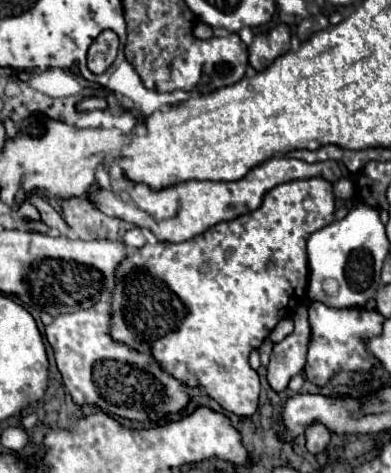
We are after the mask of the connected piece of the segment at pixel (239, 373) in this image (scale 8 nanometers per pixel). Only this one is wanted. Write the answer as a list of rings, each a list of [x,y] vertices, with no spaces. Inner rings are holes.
[[[323,177],[299,179],[299,181],[289,181],[289,183],[283,183],[283,185],[277,185],[275,189],[271,189],[271,191],[265,195],[265,199],[263,199],[263,203],[261,203],[259,209],[255,209],[255,211],[251,211],[251,213],[245,213],[245,215],[239,215],[239,217],[235,217],[235,219],[231,219],[231,221],[221,221],[221,223],[209,227],[207,231],[203,231],[201,235],[197,235],[197,237],[193,237],[193,239],[189,239],[189,241],[183,241],[183,243],[157,243],[157,245],[149,245],[149,243],[147,243],[147,245],[143,245],[143,247],[137,249],[133,255],[125,257],[125,259],[117,265],[117,269],[115,269],[115,289],[113,289],[113,293],[111,293],[111,321],[109,321],[109,335],[111,335],[111,339],[113,339],[115,343],[123,343],[123,345],[127,345],[127,347],[131,347],[131,349],[135,349],[135,351],[139,351],[139,353],[151,353],[153,359],[159,363],[159,367],[163,367],[163,371],[167,371],[169,375],[173,375],[175,379],[179,379],[181,383],[185,383],[185,385],[189,385],[189,387],[199,385],[199,387],[201,387],[209,397],[213,397],[225,411],[235,413],[235,415],[241,415],[241,417],[253,415],[255,409],[257,409],[257,399],[259,399],[259,375],[257,375],[257,371],[253,371],[253,369],[249,367],[249,353],[251,353],[253,349],[257,349],[257,347],[263,343],[265,337],[269,337],[271,329],[279,323],[279,319],[281,319],[281,317],[287,317],[287,311],[293,313],[293,309],[295,309],[295,299],[299,299],[297,291],[303,291],[303,295],[305,295],[305,289],[307,289],[307,275],[309,275],[309,267],[307,267],[307,247],[305,247],[305,245],[307,245],[307,239],[309,239],[309,235],[311,235],[313,231],[317,231],[317,229],[329,225],[329,223],[335,219],[335,217],[333,217],[333,211],[335,211],[335,195],[333,195],[333,185],[331,185],[327,179],[323,179]]]

